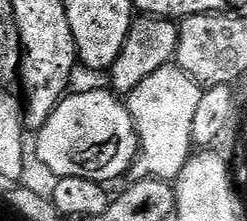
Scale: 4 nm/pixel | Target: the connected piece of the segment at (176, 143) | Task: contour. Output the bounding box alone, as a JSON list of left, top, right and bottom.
[127,63,202,181]

